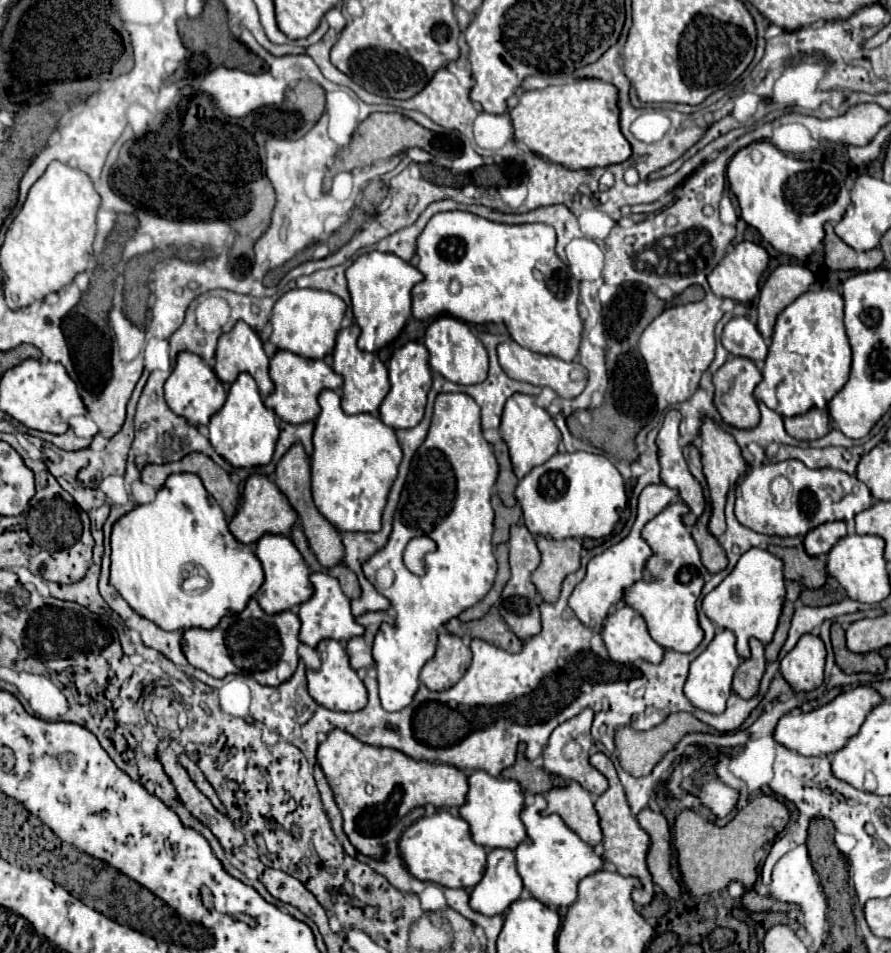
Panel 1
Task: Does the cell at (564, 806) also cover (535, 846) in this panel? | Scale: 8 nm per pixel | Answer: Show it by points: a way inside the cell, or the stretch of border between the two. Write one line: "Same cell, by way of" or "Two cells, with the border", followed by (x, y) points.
Two cells, with the border (544, 795), (545, 800), (547, 800), (545, 813), (558, 814), (561, 820), (581, 840), (585, 841), (585, 844), (589, 844), (589, 846), (597, 849)

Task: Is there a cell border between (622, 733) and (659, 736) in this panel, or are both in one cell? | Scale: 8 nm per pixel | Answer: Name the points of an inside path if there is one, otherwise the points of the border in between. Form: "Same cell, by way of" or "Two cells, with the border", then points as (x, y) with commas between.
Same cell, by way of (641, 736)

